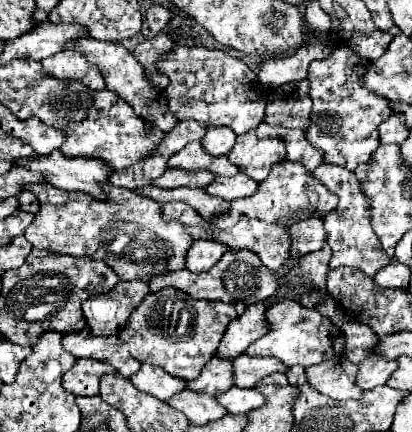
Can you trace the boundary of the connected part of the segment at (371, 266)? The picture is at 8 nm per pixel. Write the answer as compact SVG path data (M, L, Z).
M322 163L314 173L316 179L320 179L332 193L336 193L340 197L338 207L328 213L324 217L324 227L328 227L328 245L332 249L332 259L330 259L330 269L348 265L348 267L356 267L358 271L364 271L366 275L376 275L382 267L386 267L392 259L384 253L384 249L380 247L380 241L370 225L370 201L362 191L360 181L356 179L356 175L344 167L336 167L330 163Z

